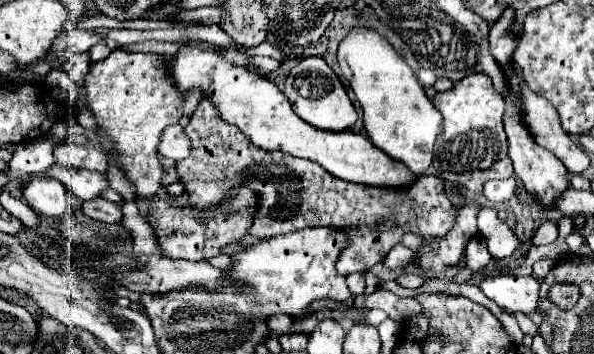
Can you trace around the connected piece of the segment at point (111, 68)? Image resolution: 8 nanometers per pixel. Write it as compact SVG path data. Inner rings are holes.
M113 51L107 59L93 63L87 79L83 81L85 89L85 103L95 117L97 123L97 141L101 143L105 155L117 165L119 171L131 181L135 189L135 199L151 199L161 187L161 163L157 159L157 143L163 127L179 123L181 117L189 115L189 105L185 103L185 97L175 91L175 85L169 79L167 73L167 57L155 55L155 53L125 53L125 51Z

